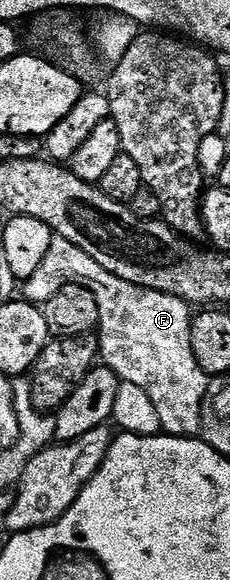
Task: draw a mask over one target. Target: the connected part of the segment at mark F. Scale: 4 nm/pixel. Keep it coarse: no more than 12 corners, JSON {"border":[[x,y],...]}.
{"border":[[81,246],[24,281],[43,306],[63,285],[99,302],[99,356],[147,390],[171,436],[203,428],[210,377],[172,292],[129,288]]}

